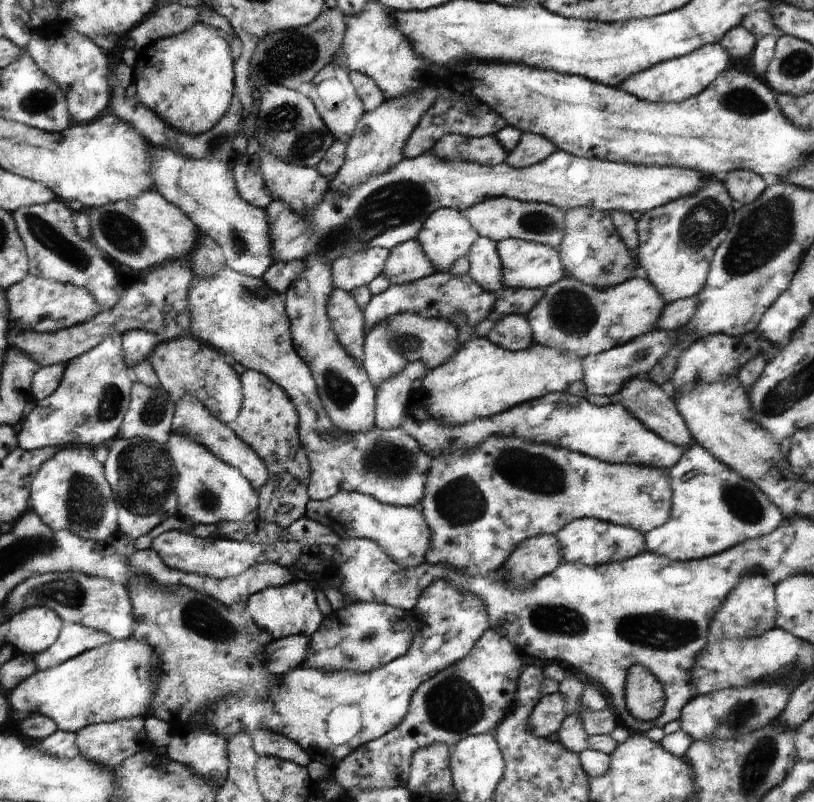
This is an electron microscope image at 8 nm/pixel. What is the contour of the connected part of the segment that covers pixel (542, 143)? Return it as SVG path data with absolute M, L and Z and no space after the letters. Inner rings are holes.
M524 132L518 146L508 153L505 163L514 168L526 168L542 163L556 150L558 149L555 147L555 143L548 140L547 137L532 132Z

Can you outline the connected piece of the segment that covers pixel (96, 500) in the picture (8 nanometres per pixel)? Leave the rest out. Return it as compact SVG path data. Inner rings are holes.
M67 446L60 450L54 460L40 468L32 486L32 510L57 531L69 530L82 538L107 543L121 530L115 490L108 480L106 464L96 458L93 447Z

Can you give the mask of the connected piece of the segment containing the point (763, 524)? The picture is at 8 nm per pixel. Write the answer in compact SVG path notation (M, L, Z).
M696 445L683 452L679 462L668 469L668 476L671 477L671 486L674 492L671 518L666 524L652 528L643 534L647 550L656 556L664 556L668 560L682 562L708 558L719 555L721 552L727 551L728 548L735 547L736 544L742 544L744 540L768 536L783 522L782 510L763 489L751 480L740 476L735 469L728 468L728 465L725 465L703 446Z

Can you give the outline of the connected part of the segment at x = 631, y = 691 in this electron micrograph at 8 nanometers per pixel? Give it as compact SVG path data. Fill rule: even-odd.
M636 664L627 675L626 703L627 708L641 721L658 719L666 706L662 682L650 670Z

